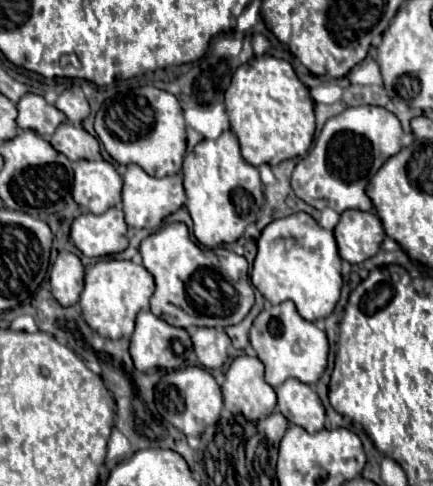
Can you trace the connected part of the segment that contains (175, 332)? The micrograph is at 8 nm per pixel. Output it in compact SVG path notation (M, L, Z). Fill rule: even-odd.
M139 312L137 322L135 322L135 332L131 336L131 358L135 362L135 368L141 372L149 372L155 368L165 368L165 370L175 370L183 368L187 360L191 338L185 328L175 328L155 316L153 312Z

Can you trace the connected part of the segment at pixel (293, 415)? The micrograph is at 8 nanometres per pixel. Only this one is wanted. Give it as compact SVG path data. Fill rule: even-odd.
M287 380L277 388L277 400L281 414L309 434L325 428L325 406L317 392L299 380Z

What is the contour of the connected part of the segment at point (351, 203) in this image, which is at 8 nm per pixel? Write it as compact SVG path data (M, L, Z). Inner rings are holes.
M355 106L329 118L317 136L305 160L299 160L293 176L293 192L317 210L333 208L339 214L345 210L373 212L373 202L365 194L365 186L381 168L381 164L401 150L401 124L395 114L381 106Z

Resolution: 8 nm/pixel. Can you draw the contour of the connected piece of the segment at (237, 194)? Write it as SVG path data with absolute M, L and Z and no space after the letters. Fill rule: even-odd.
M223 132L217 140L201 140L193 154L183 162L183 184L187 202L185 208L193 218L193 234L203 246L219 246L235 242L245 228L257 220L263 202L263 186L255 166L247 164L239 150L239 140L233 132Z

